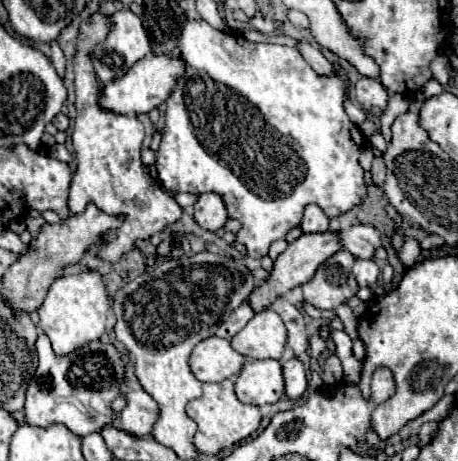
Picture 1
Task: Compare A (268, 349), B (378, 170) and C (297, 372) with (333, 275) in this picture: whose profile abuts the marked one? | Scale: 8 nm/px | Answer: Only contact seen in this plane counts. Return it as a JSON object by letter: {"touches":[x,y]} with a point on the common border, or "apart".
{"A":"apart","B":"apart","C":"apart"}

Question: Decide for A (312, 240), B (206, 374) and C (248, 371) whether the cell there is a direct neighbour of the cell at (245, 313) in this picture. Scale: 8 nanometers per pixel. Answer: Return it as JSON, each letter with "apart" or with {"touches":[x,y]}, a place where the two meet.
{"A":{"touches":[251,306]},"B":{"touches":[222,337]},"C":"apart"}

